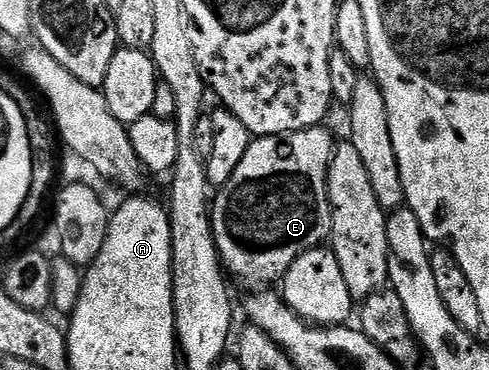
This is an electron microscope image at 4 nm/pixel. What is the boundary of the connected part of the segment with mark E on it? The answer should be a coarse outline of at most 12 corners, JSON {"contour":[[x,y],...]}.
{"contour":[[326,127],[254,137],[213,198],[218,256],[277,286],[331,240]]}

